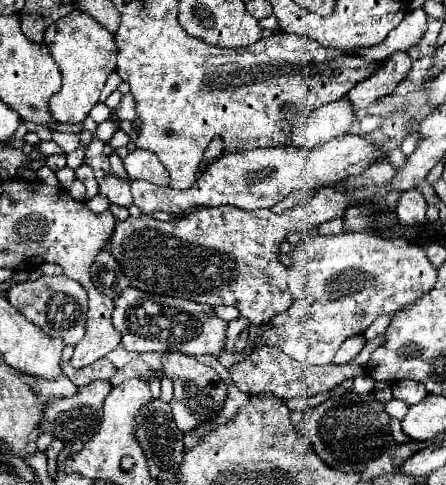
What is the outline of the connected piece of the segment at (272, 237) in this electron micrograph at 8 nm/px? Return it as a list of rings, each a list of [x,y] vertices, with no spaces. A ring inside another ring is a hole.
[[[321,187],[311,199],[283,213],[221,205],[193,211],[177,221],[157,221],[145,215],[137,219],[129,217],[115,225],[109,245],[133,287],[195,303],[233,305],[239,309],[239,315],[249,321],[249,327],[253,327],[287,311],[291,305],[287,269],[277,261],[279,245],[285,241],[287,233],[309,231],[319,223],[343,217],[347,203],[353,203],[353,193]]]

